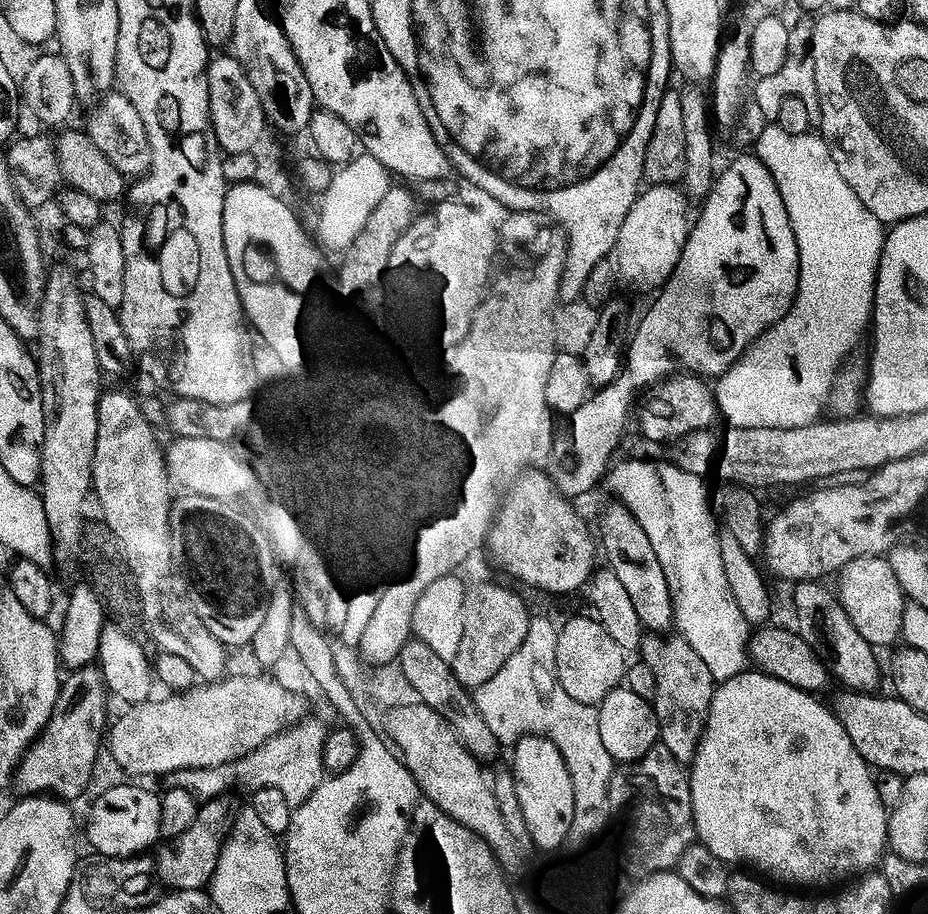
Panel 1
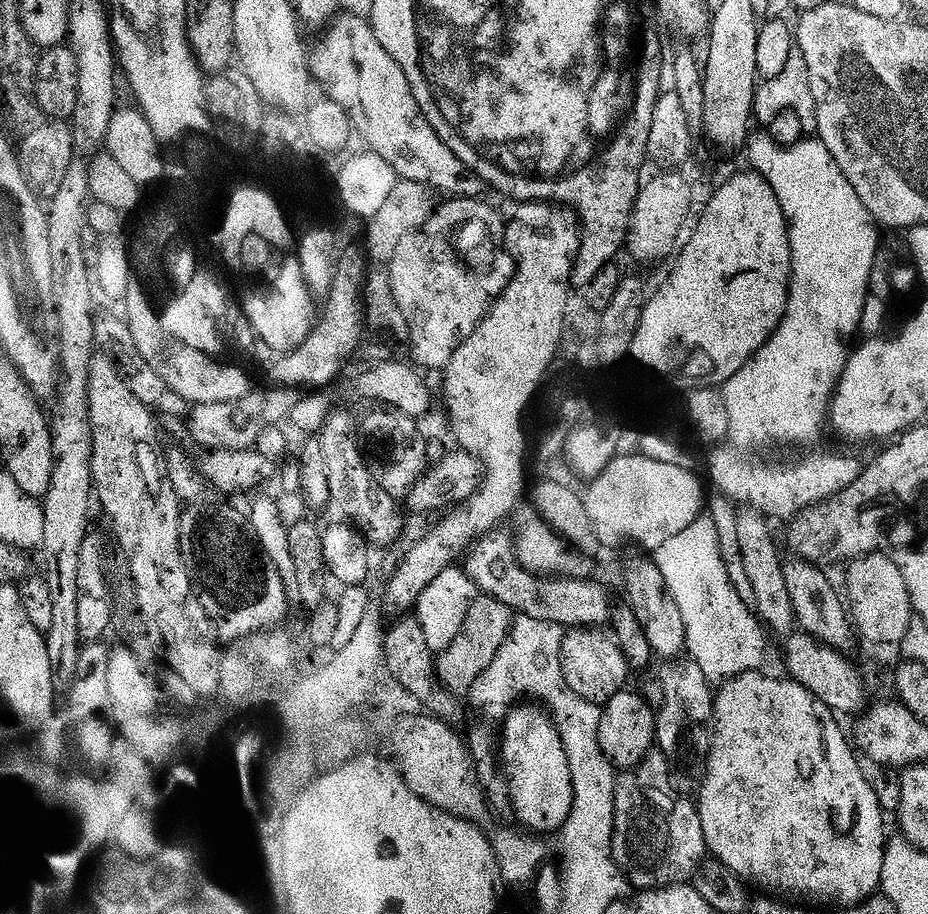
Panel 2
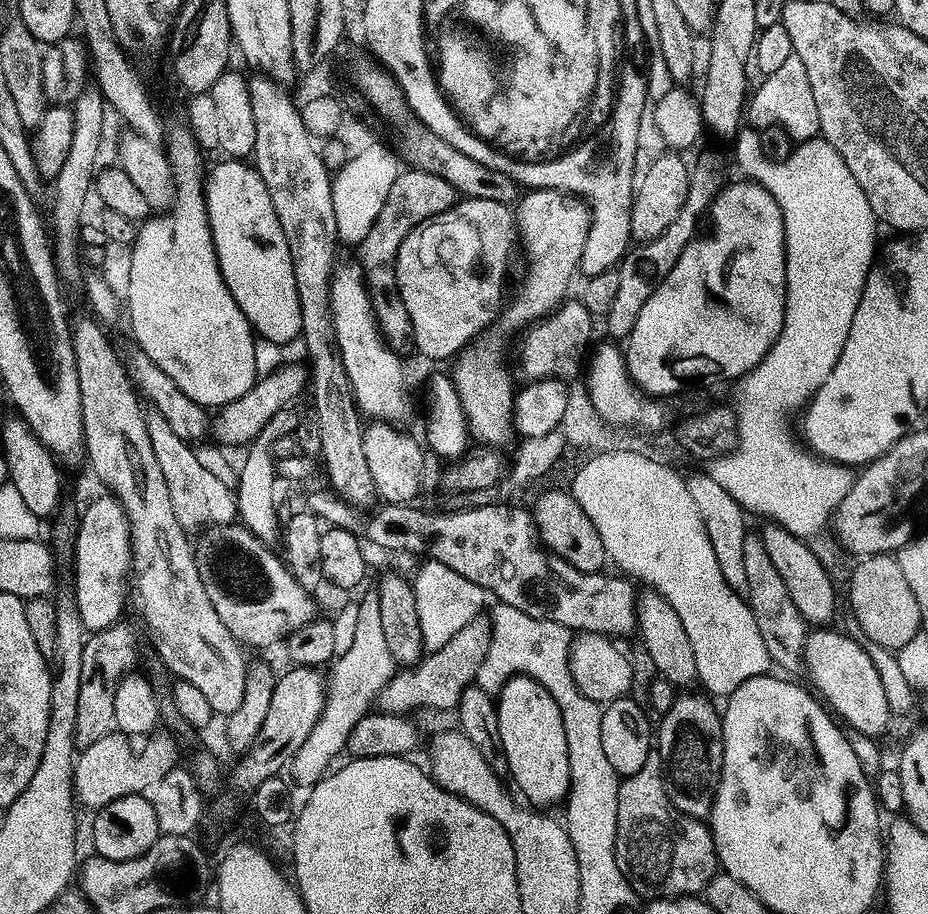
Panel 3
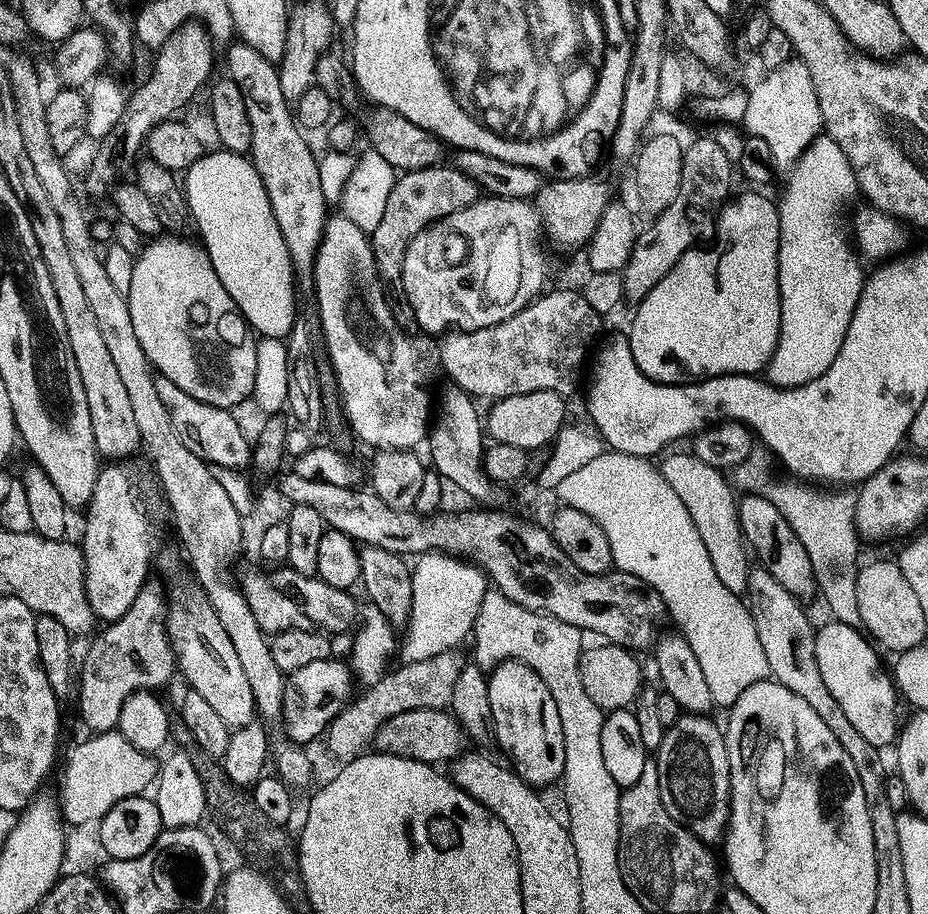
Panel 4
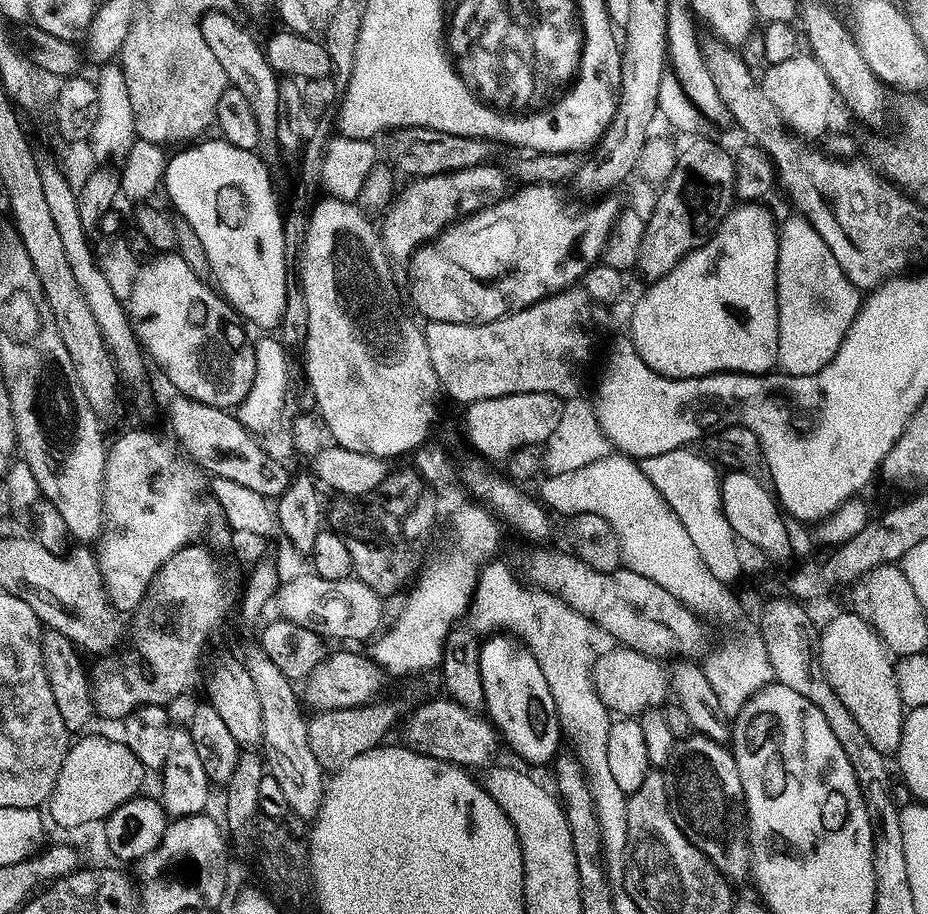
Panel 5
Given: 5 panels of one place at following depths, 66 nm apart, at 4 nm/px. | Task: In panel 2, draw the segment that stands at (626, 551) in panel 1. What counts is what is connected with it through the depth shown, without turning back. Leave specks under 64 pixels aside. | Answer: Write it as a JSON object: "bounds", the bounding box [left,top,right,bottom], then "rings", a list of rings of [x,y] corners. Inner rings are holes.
{"bounds":[622,555,685,660],"rings":[[[639,555],[628,557],[622,568],[625,605],[630,607],[642,632],[646,634],[653,655],[662,660],[675,659],[685,651],[685,623],[682,622],[682,614],[665,588],[662,572],[652,562],[651,557]]]}

